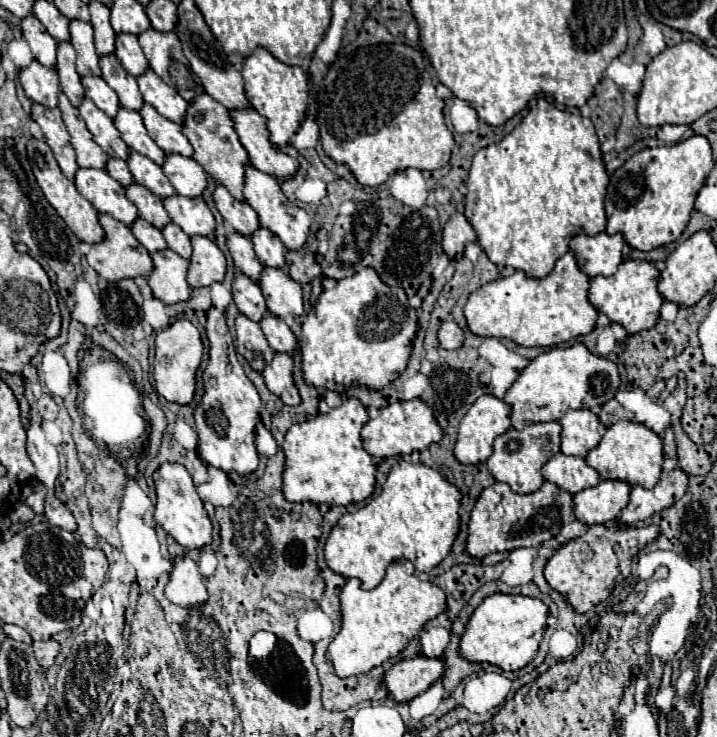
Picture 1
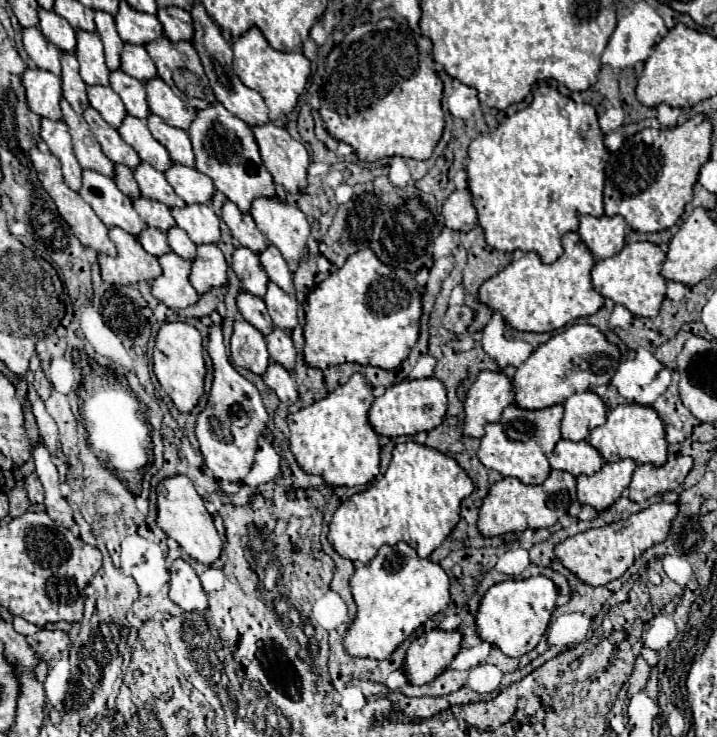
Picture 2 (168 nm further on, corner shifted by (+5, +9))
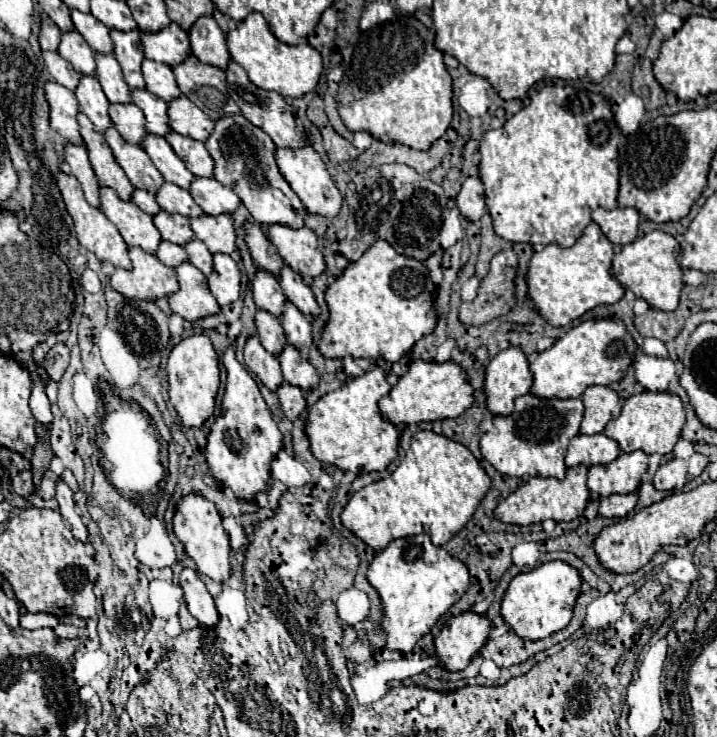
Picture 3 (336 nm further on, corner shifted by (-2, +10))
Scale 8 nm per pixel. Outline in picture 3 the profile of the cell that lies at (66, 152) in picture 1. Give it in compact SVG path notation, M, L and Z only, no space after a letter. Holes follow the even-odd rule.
M67 142L65 144L65 160L71 168L71 174L75 174L75 178L81 182L83 192L85 192L85 200L91 206L99 206L99 182L97 182L95 172L89 164L85 148Z

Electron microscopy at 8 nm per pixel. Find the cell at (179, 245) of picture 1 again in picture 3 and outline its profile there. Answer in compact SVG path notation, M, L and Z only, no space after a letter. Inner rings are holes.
M195 238L195 240L187 242L183 248L185 248L187 256L189 256L189 262L193 266L197 266L205 276L213 270L213 256L211 256L211 252L207 250L207 246L201 240Z

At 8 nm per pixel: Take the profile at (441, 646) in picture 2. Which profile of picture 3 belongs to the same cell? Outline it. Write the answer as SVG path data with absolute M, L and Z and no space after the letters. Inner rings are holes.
M463 612L451 616L433 640L435 658L449 672L463 670L487 642L491 622L485 616Z

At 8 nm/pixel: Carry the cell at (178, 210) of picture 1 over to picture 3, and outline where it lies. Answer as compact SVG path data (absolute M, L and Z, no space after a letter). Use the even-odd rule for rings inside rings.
M219 214L219 216L197 216L191 218L191 230L195 232L195 238L199 238L211 254L225 252L231 254L235 250L235 230L231 216Z

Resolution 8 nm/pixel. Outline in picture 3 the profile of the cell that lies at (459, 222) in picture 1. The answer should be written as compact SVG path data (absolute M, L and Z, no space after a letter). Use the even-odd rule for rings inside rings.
M467 178L461 186L461 192L455 198L455 204L461 210L463 218L477 222L487 212L485 190L483 190L481 180L479 178Z

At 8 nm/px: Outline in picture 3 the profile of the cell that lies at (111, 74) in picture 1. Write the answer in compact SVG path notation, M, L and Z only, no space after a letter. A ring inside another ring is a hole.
M145 88L131 90L131 102L141 108L147 120L147 132L165 136L171 128L167 126L167 102L159 100L159 96L147 92Z

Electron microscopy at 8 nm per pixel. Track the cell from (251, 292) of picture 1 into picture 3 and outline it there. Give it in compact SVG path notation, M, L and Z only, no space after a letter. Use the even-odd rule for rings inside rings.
M257 310L255 326L257 326L257 336L259 336L261 344L265 346L265 350L277 356L283 350L283 346L287 344L279 318L271 316L271 312L267 312L267 310Z

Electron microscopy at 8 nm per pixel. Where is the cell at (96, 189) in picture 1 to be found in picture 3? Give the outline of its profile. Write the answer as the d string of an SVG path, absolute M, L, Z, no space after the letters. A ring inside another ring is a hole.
M99 186L99 200L101 212L117 226L127 246L139 246L151 254L157 250L161 236L149 214L131 200L121 200L117 192L107 186Z

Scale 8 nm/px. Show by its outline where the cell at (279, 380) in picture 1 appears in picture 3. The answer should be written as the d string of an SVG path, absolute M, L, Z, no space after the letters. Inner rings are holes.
M283 382L277 390L277 396L279 396L279 402L281 402L281 408L285 412L285 416L289 420L295 420L299 418L299 414L307 408L305 404L305 398L303 398L303 392L299 386L293 386L293 384L287 384Z

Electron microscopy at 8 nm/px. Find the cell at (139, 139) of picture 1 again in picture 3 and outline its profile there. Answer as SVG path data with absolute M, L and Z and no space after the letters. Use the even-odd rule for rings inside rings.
M147 134L143 138L143 150L147 152L147 156L151 158L151 162L157 166L157 170L163 174L167 182L173 182L181 188L189 188L195 176L185 168L185 164L179 160L179 156L173 152L173 148L167 144L163 136Z

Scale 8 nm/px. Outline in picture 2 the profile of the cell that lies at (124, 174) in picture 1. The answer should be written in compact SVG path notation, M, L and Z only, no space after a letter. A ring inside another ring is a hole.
M116 165L116 179L114 179L114 181L116 181L118 189L120 189L126 197L130 197L132 201L140 197L138 183L136 183L136 179L134 179L134 175L132 175L130 169L124 169L122 165Z

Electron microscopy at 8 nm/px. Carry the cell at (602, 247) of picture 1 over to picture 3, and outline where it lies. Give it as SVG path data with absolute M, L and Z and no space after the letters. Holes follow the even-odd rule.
M597 208L593 210L593 222L599 224L613 246L625 246L637 238L639 212L635 208Z

